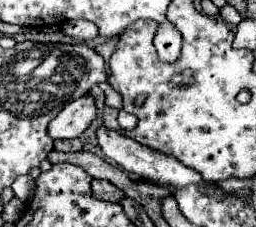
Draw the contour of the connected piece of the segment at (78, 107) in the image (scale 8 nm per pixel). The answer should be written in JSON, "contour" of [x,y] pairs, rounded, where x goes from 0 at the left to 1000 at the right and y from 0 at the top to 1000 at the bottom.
{"contour":[[[348,419],[262,454],[230,507],[184,551],[184,586],[199,595],[199,612],[293,612],[309,604],[348,542],[363,533],[379,480],[371,454]]]}

